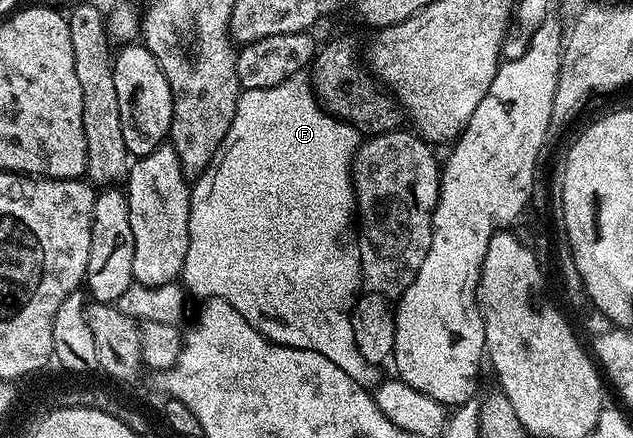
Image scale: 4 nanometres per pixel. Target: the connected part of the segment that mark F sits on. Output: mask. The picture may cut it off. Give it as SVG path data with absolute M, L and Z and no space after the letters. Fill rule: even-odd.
M304 74L292 75L287 81L267 89L242 90L235 109L235 117L231 121L231 129L227 129L227 137L223 137L219 145L215 162L202 175L196 176L189 192L189 240L187 257L183 261L179 279L192 294L194 291L197 295L209 295L205 297L210 300L231 304L260 335L266 335L273 343L323 353L323 357L327 357L327 361L335 361L335 365L339 365L339 369L343 369L343 373L347 373L351 381L355 381L360 387L373 389L379 382L378 368L369 364L363 353L359 353L357 346L351 342L353 337L351 308L363 287L351 168L353 154L357 152L362 142L362 136L353 124L337 119L319 106L317 96L313 94L311 84Z

